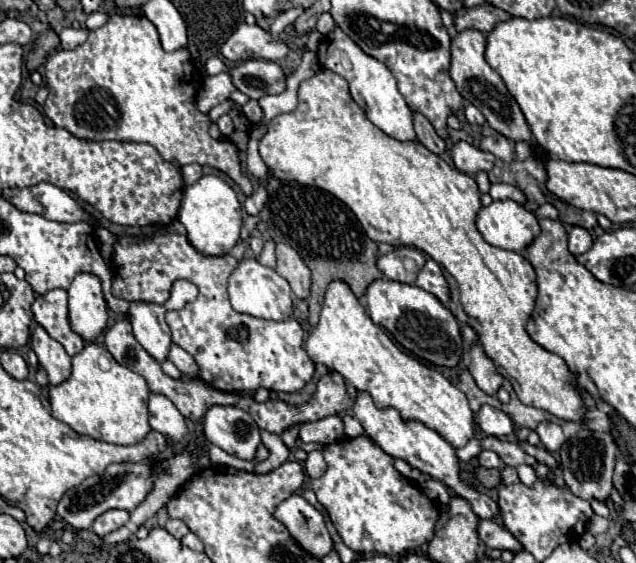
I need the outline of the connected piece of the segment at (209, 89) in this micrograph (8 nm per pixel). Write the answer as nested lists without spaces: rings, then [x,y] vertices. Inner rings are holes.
[[[220,73],[220,75],[214,75],[214,77],[208,77],[198,93],[198,109],[202,113],[208,113],[214,105],[222,103],[224,99],[230,97],[230,93],[234,91],[232,87],[232,81],[228,79],[228,75]]]

